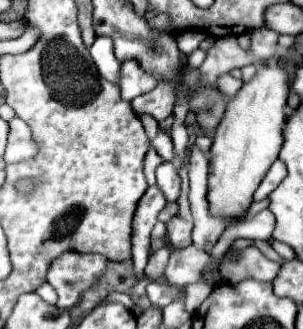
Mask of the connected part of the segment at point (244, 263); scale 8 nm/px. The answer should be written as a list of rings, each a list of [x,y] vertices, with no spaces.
[[[251,246],[241,250],[241,256],[237,262],[221,262],[221,276],[227,284],[237,284],[241,280],[259,280],[259,282],[271,282],[279,272],[279,264],[271,262],[261,254],[259,248]]]

